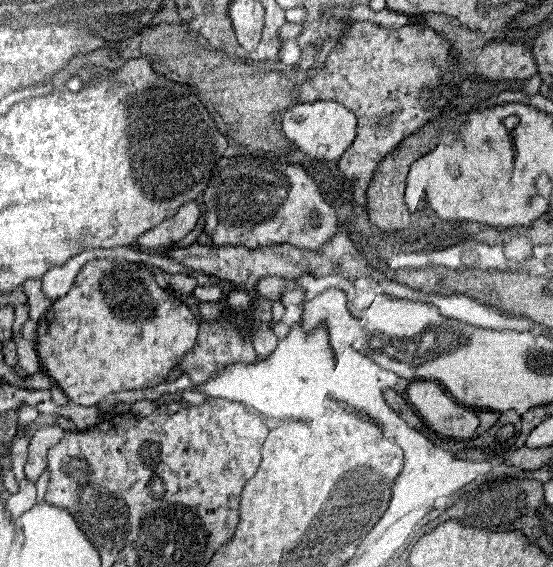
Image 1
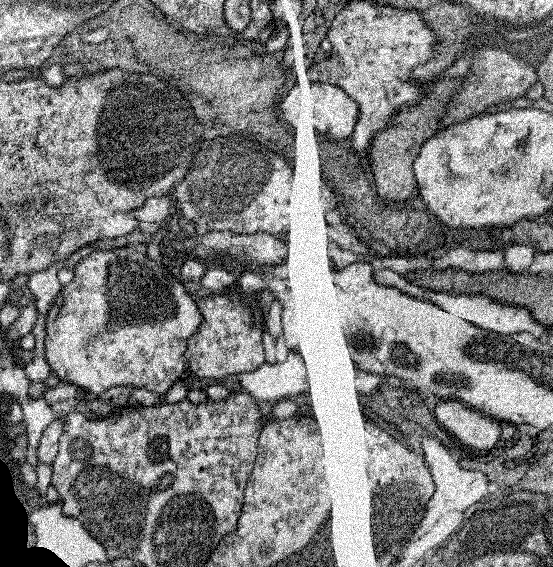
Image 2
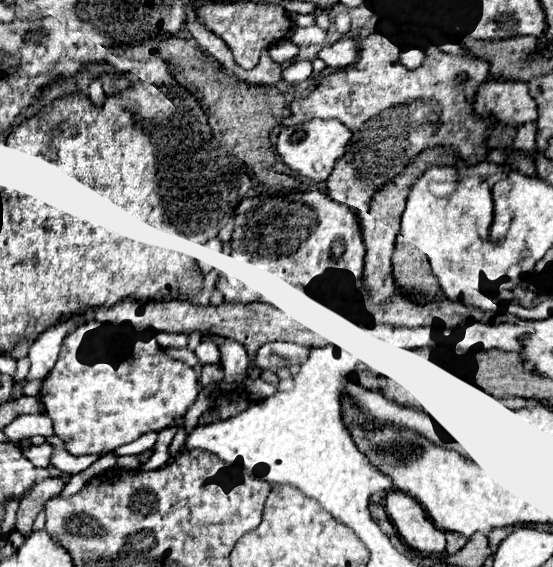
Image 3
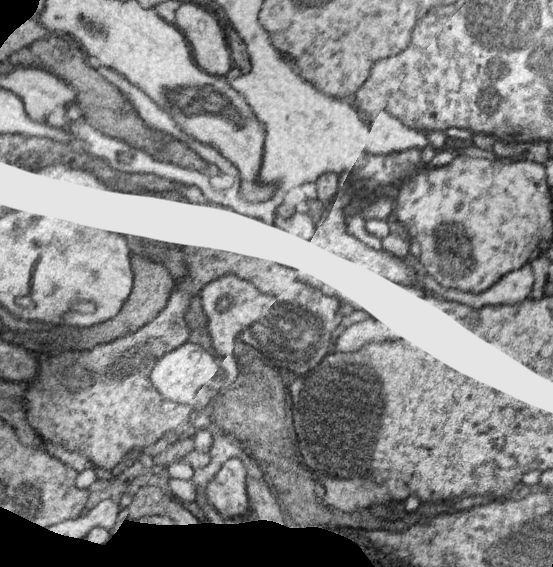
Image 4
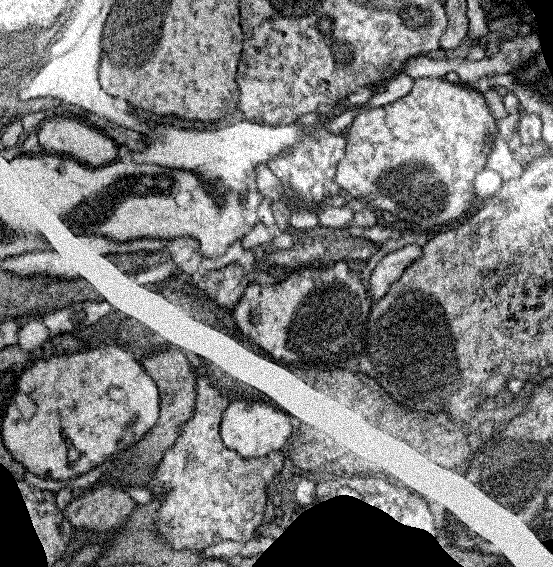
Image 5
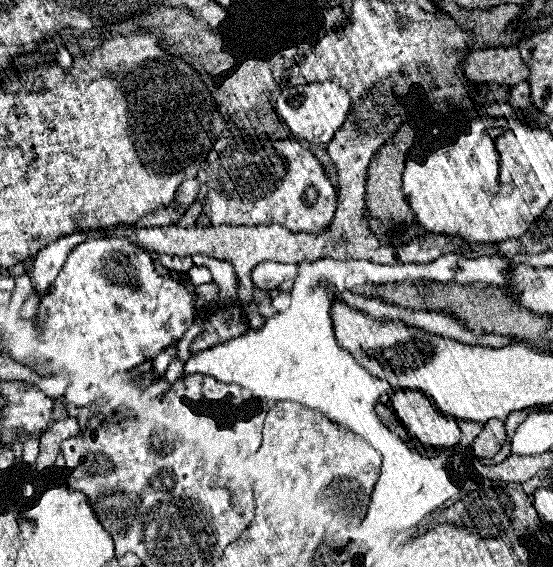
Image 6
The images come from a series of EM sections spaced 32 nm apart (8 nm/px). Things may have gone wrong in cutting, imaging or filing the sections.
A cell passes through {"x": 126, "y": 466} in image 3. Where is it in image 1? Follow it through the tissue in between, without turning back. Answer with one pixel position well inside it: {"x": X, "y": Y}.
{"x": 143, "y": 409}

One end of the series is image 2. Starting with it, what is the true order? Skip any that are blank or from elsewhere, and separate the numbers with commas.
2, 5, 1, 4, 6, 3

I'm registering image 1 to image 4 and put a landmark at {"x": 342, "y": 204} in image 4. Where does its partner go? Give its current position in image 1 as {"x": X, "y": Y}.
{"x": 246, "y": 306}

